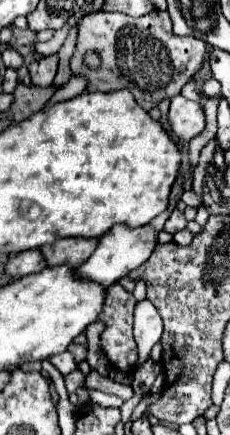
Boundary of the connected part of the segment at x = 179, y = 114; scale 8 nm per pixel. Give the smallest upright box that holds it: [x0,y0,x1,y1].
[168,95,204,141]

